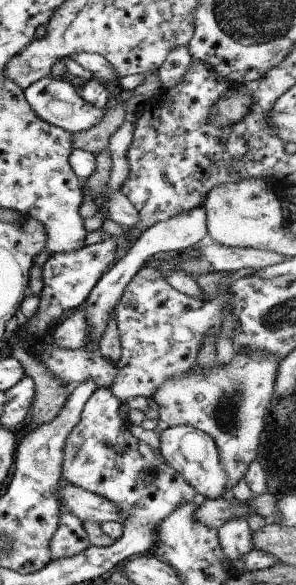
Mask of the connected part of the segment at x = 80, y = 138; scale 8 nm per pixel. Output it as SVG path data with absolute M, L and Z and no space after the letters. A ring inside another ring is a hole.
M127 97L122 103L115 103L107 108L104 117L89 130L72 133L72 145L75 149L83 149L91 154L98 155L108 149L109 141L115 131L126 121L125 107Z

